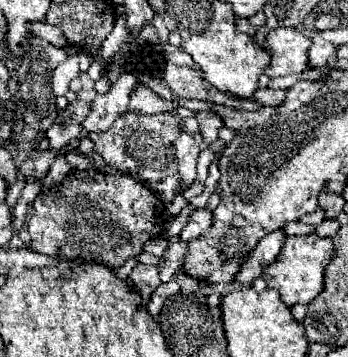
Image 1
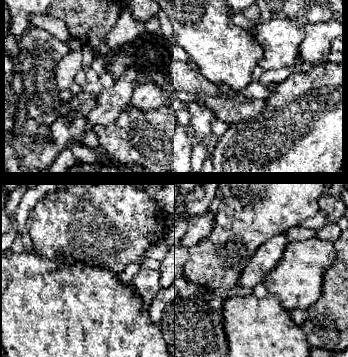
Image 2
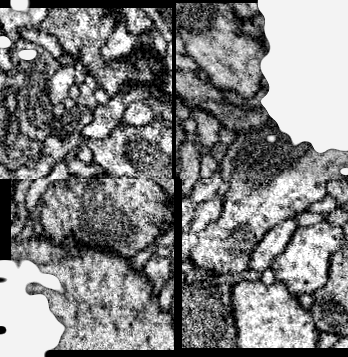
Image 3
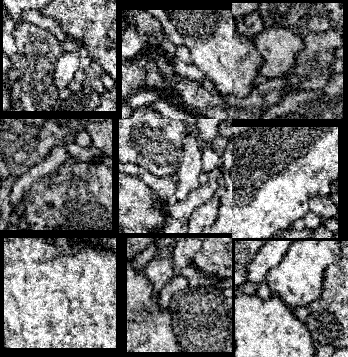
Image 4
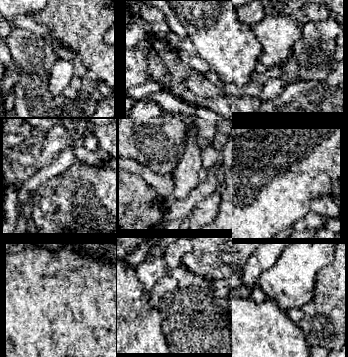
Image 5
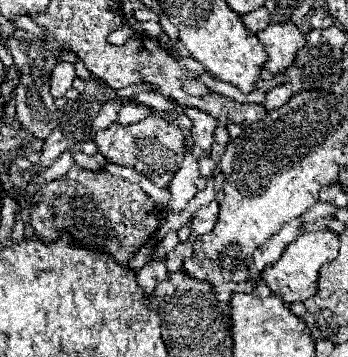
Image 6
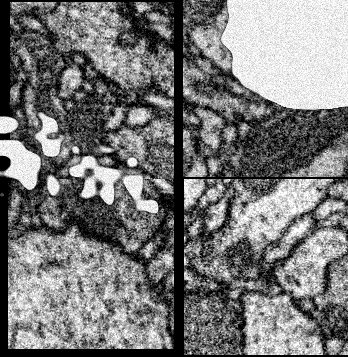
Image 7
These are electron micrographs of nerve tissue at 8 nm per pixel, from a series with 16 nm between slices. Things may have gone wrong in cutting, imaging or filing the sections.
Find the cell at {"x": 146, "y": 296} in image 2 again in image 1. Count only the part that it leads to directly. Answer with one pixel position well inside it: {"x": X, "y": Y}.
{"x": 144, "y": 279}

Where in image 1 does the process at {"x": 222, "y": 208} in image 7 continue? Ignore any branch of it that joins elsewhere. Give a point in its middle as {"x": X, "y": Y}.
{"x": 199, "y": 222}

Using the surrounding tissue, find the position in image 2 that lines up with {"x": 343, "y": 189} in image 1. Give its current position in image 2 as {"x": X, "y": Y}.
{"x": 343, "y": 194}

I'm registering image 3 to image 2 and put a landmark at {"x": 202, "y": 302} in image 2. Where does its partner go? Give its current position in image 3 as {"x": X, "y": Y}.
{"x": 209, "y": 287}

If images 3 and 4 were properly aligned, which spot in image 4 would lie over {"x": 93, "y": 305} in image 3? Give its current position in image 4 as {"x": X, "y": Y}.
{"x": 85, "y": 303}

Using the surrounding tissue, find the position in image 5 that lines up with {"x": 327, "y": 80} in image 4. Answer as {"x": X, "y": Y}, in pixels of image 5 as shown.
{"x": 326, "y": 69}

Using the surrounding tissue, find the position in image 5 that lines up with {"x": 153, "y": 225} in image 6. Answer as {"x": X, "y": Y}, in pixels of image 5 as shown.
{"x": 155, "y": 216}

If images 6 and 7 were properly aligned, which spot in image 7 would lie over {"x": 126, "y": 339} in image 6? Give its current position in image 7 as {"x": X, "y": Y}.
{"x": 134, "y": 331}

